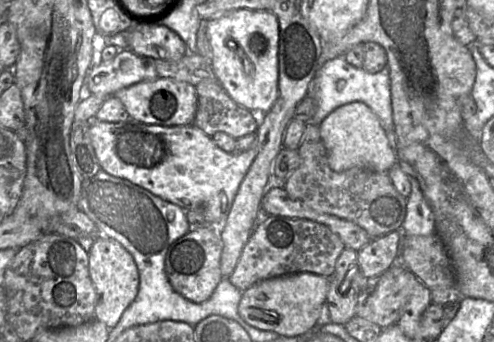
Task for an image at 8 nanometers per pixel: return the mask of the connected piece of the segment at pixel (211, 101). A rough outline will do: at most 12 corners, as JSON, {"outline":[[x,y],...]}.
{"outline":[[217,80],[196,86],[192,125],[235,139],[260,118],[235,103]]}

